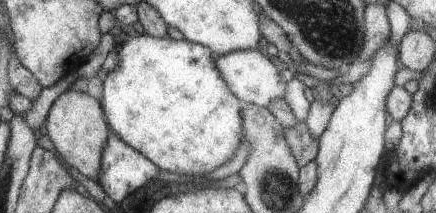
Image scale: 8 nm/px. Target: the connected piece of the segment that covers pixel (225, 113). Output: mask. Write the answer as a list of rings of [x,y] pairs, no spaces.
[[[141,34],[122,42],[118,46],[117,57],[119,64],[102,80],[100,101],[110,132],[150,160],[160,171],[177,175],[204,176],[230,160],[242,141],[241,108],[244,103],[229,91],[209,48],[186,39],[172,39],[168,34],[163,37]]]

